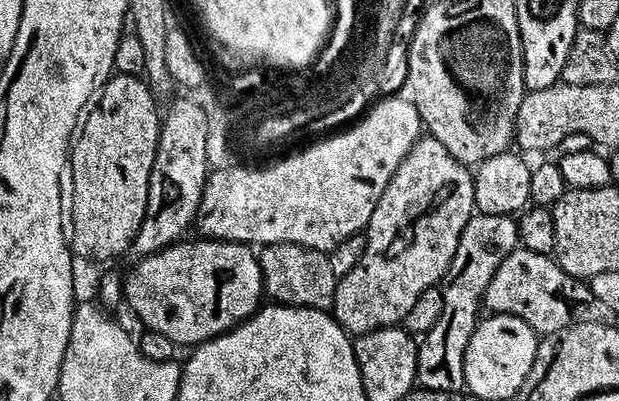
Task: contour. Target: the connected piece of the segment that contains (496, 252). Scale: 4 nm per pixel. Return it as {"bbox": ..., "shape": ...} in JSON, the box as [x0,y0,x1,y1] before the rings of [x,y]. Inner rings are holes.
{"bbox":[439,214,521,340],"shape":[[[476,214],[470,218],[453,258],[453,269],[459,270],[459,274],[443,293],[442,319],[439,322],[443,331],[458,330],[464,340],[475,334],[480,324],[478,312],[483,307],[487,288],[494,282],[495,272],[502,269],[504,256],[513,253],[520,243],[521,229],[513,217]]]}

